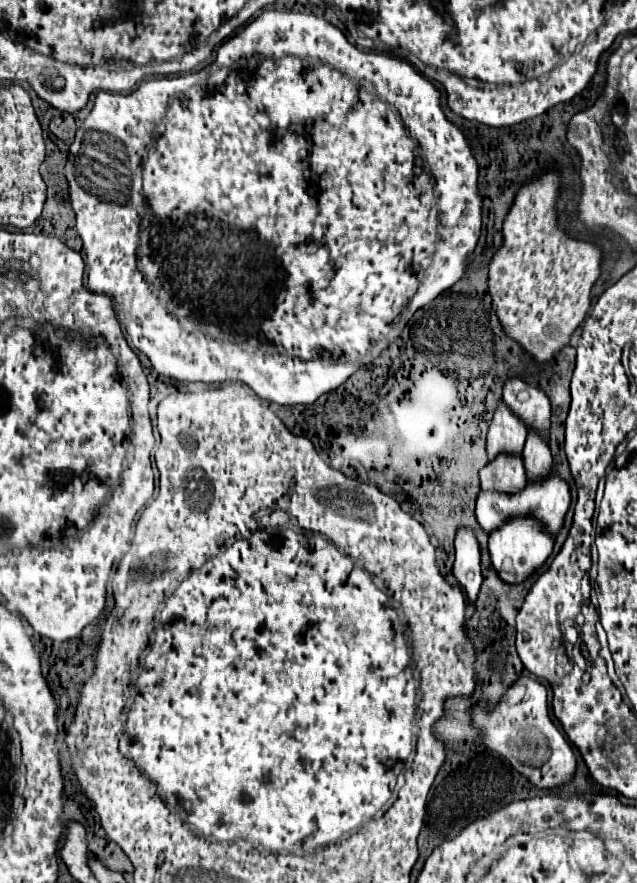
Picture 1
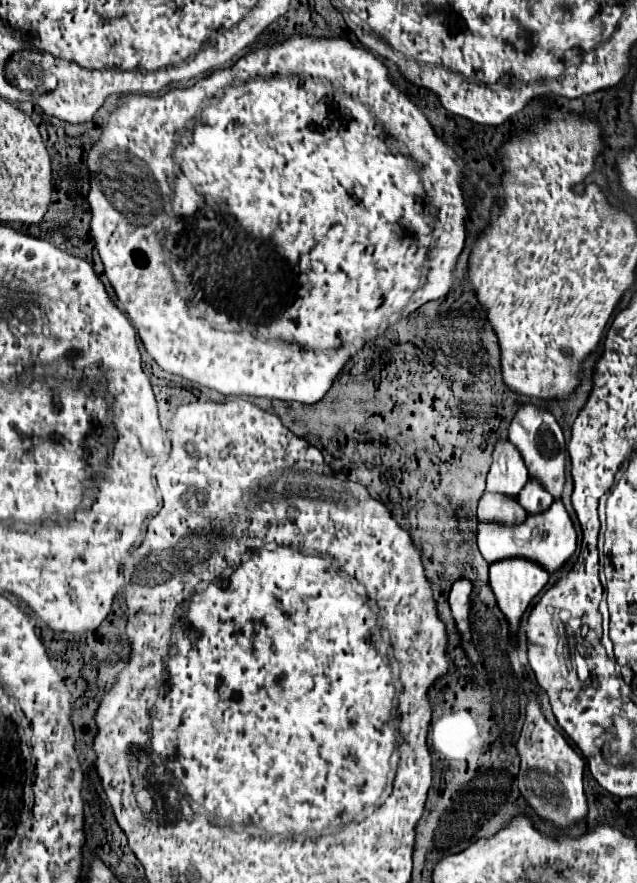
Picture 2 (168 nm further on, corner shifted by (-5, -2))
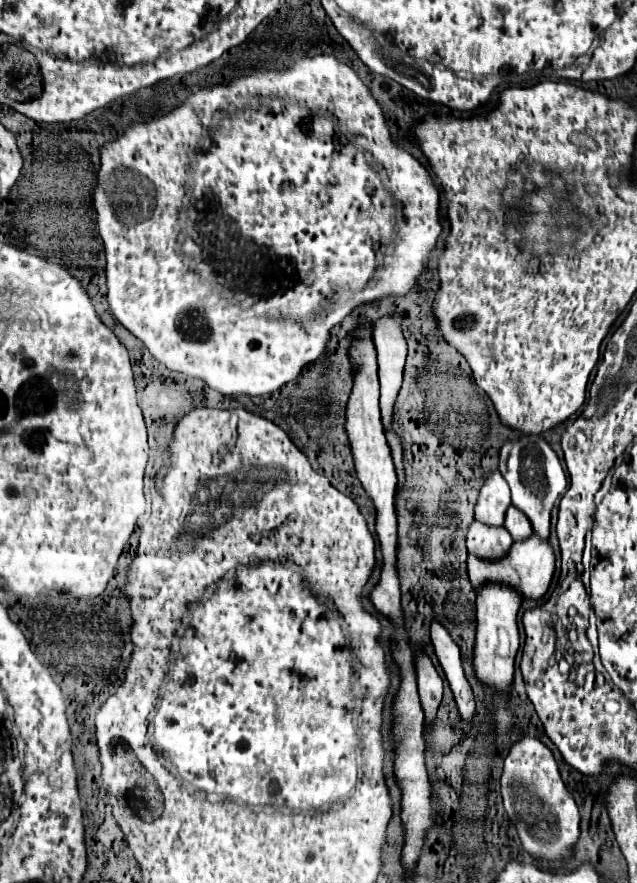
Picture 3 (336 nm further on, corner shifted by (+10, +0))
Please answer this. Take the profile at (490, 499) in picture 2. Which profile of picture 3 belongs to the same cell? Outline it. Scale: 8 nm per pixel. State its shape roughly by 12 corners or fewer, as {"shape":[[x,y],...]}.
{"shape":[[474,521],[468,553],[498,561],[512,543],[506,527],[484,527]]}

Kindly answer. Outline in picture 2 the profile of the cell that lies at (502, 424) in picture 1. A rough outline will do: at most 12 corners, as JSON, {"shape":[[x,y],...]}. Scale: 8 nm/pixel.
{"shape":[[497,441],[487,491],[517,495],[529,473],[519,449]]}

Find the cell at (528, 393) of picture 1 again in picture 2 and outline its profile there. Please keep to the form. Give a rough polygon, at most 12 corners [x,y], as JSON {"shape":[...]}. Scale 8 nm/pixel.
{"shape":[[519,405],[509,441],[559,499],[565,439],[553,413]]}

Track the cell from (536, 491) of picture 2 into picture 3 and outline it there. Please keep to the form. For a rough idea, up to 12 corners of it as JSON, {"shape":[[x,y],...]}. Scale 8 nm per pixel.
{"shape":[[508,509],[504,527],[514,541],[532,535],[528,517]]}

